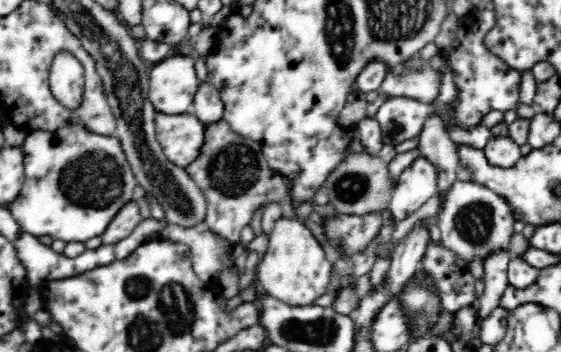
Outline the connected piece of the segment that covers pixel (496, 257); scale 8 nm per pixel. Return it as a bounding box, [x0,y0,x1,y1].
[478,250,512,321]

